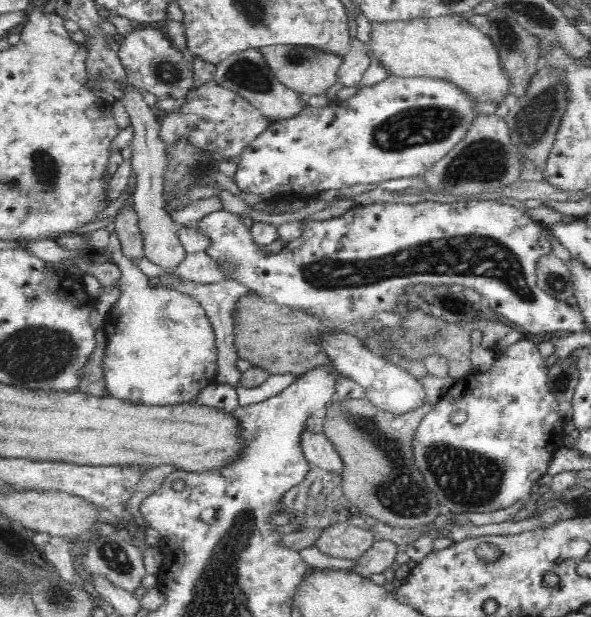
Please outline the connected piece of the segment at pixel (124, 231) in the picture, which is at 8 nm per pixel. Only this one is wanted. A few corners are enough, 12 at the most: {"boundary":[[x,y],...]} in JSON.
{"boundary":[[132,170],[126,201],[114,217],[121,252],[137,264],[146,258],[134,207],[138,176]]}

